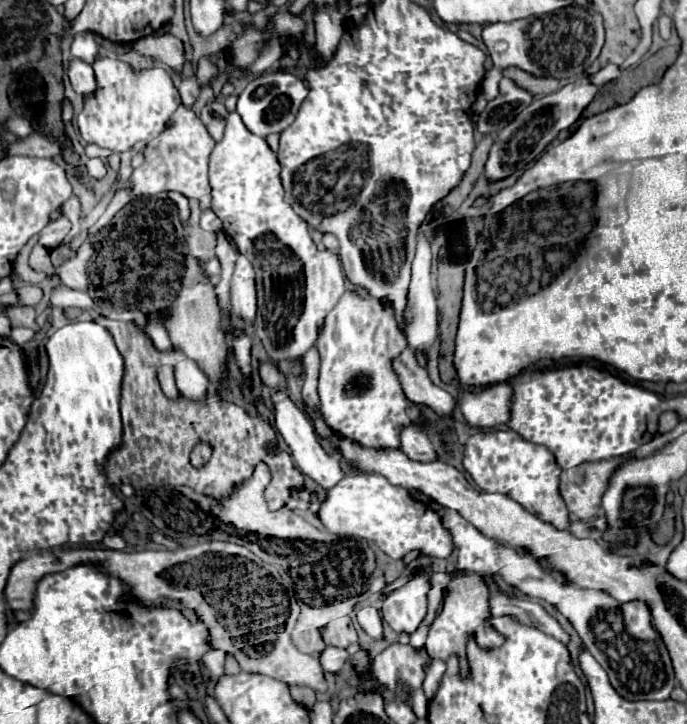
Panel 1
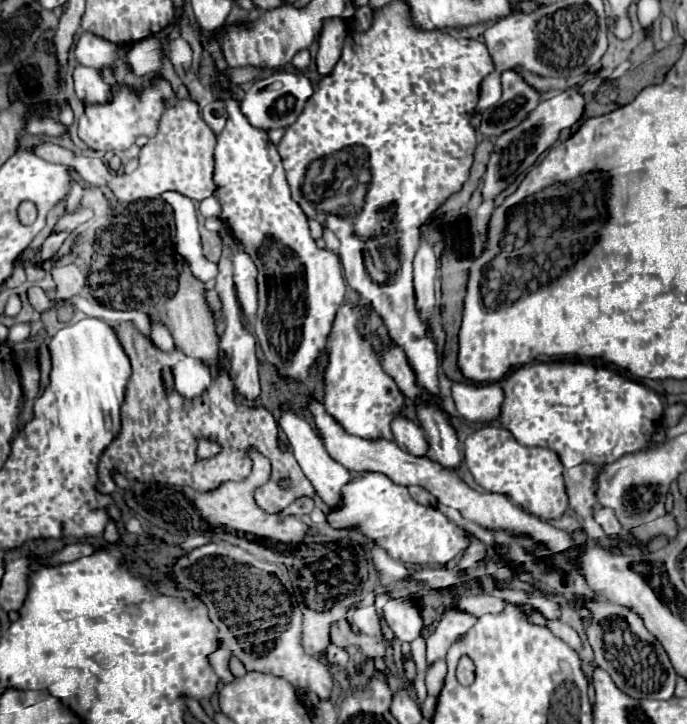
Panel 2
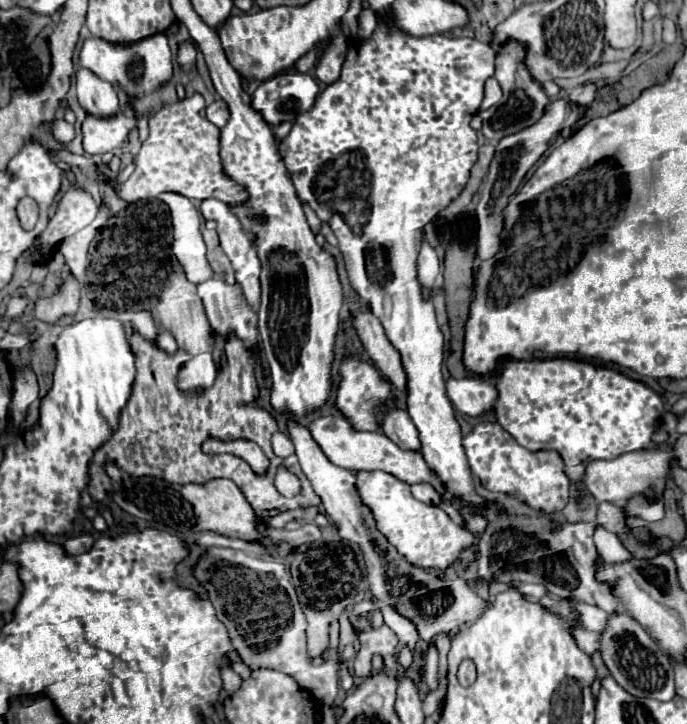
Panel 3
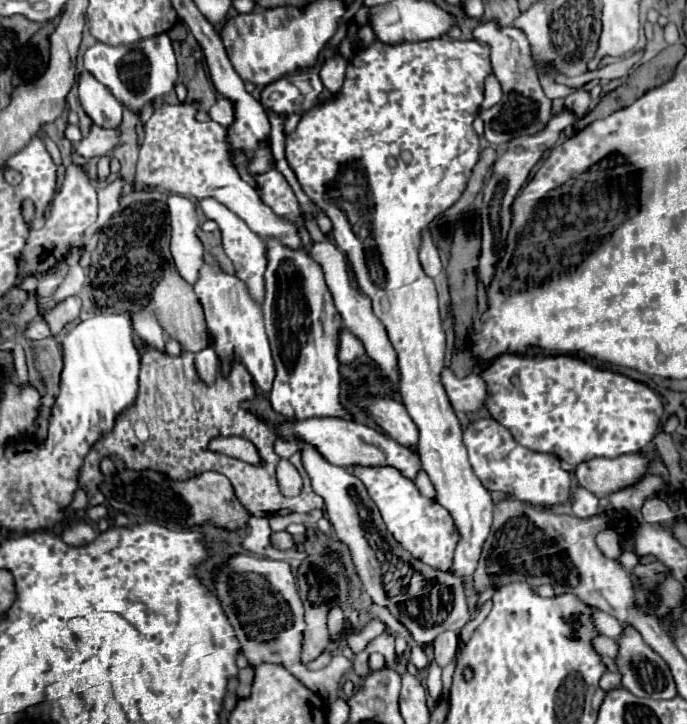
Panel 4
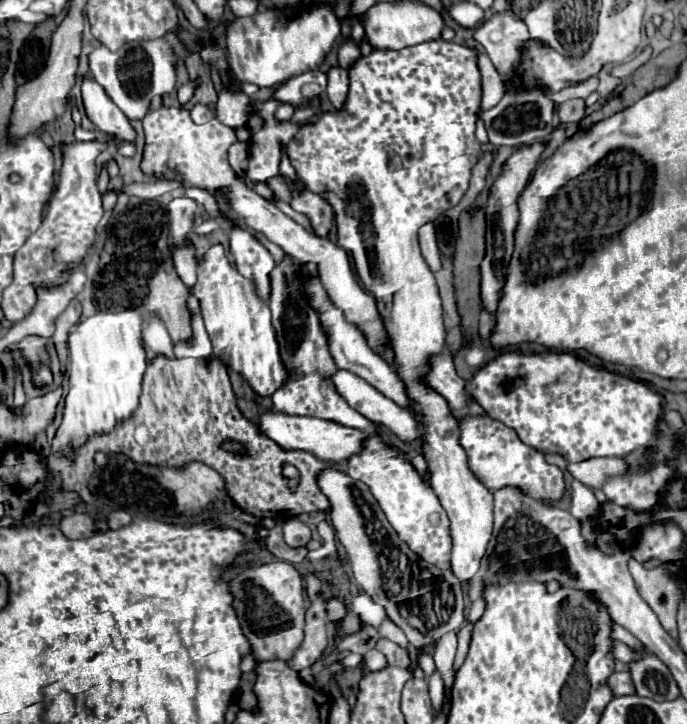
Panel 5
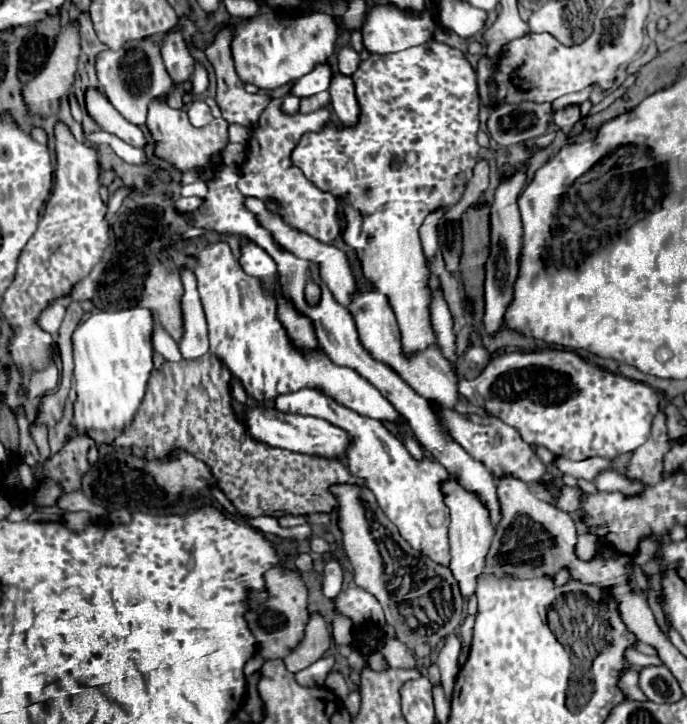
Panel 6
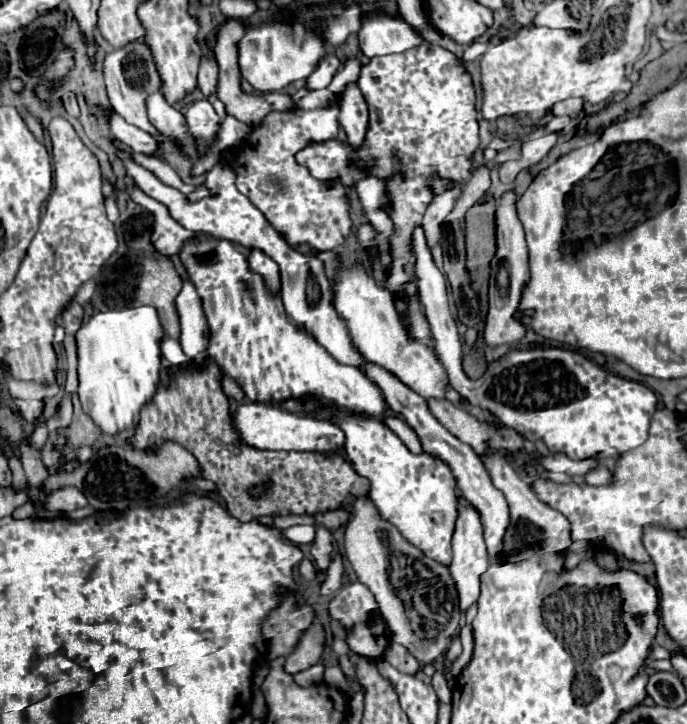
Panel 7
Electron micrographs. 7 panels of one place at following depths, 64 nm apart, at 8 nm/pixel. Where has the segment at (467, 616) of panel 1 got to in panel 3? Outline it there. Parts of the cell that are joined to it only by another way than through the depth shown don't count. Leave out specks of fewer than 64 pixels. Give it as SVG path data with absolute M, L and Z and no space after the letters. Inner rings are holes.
M430 646L428 656L426 656L426 684L430 692L438 688L438 652L434 646Z

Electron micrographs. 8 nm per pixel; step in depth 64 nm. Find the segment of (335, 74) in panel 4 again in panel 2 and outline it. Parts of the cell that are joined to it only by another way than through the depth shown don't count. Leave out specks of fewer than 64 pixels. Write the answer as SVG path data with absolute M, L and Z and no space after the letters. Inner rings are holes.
M330 18L324 22L324 30L320 34L320 50L316 54L316 68L320 76L328 76L328 72L332 72L336 66L336 60L340 60L344 38L346 26L342 18Z

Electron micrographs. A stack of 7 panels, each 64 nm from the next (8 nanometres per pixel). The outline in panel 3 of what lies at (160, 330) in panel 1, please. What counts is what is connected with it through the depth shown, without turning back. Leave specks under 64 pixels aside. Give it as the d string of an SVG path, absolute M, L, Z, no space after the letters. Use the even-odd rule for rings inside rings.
M160 332L160 340L156 342L156 346L162 348L164 352L168 352L168 354L174 354L176 350L178 350L177 343L172 335L166 332Z

